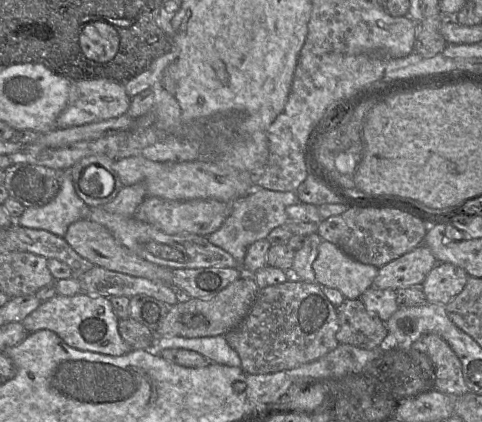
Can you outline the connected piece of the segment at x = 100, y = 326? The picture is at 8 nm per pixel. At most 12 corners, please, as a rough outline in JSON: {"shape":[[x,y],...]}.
{"shape":[[56,294],[21,321],[81,351],[122,356],[108,298]]}

